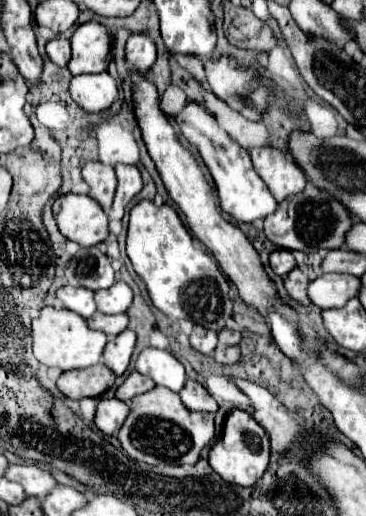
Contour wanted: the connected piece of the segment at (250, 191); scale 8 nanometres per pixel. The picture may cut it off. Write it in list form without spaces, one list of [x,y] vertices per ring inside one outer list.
[[[190,102],[178,114],[178,120],[180,122],[176,122],[176,124],[180,126],[180,132],[186,136],[186,140],[192,146],[198,148],[200,158],[204,160],[206,168],[210,170],[214,184],[216,184],[220,208],[226,214],[230,214],[238,222],[254,222],[256,218],[266,218],[270,212],[274,212],[278,208],[278,202],[270,194],[268,186],[256,174],[248,150],[242,148],[238,142],[234,142],[210,112],[206,112],[200,104]]]

